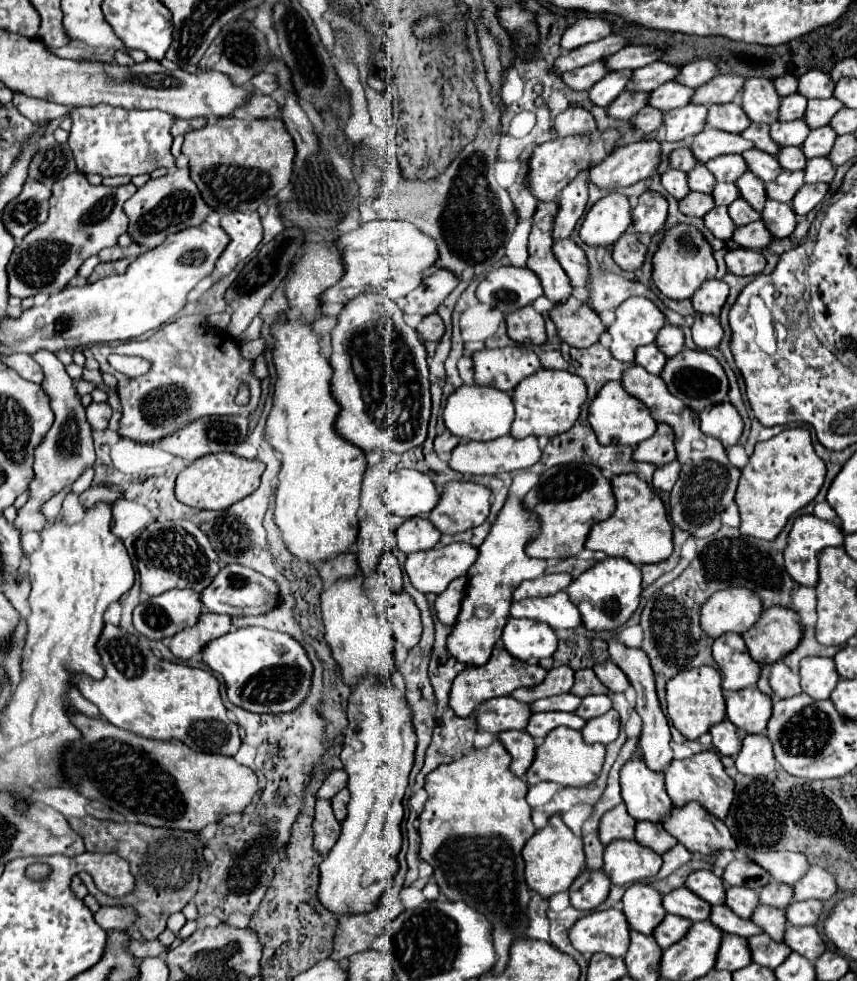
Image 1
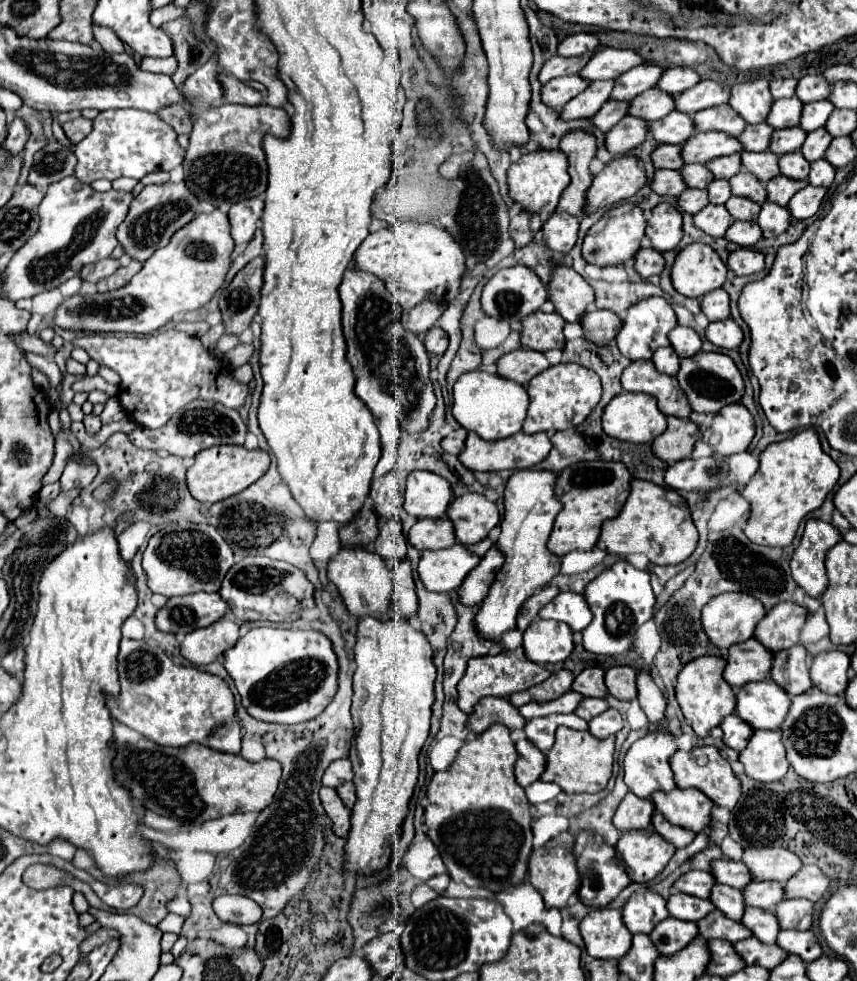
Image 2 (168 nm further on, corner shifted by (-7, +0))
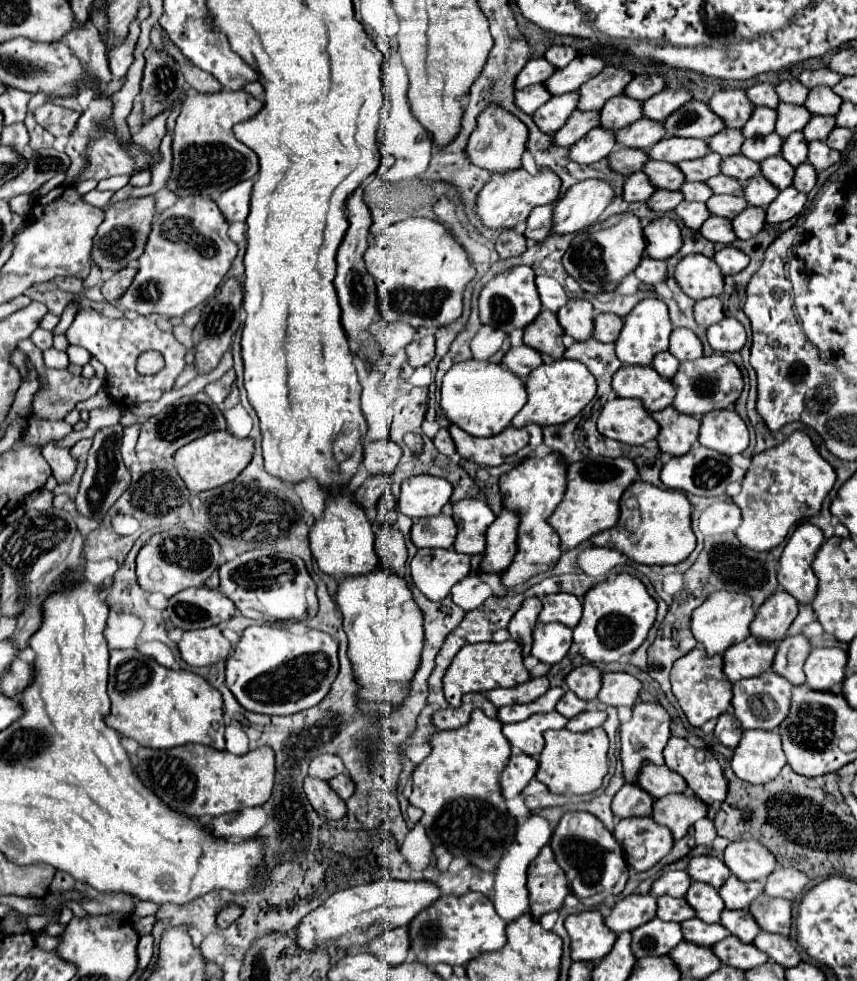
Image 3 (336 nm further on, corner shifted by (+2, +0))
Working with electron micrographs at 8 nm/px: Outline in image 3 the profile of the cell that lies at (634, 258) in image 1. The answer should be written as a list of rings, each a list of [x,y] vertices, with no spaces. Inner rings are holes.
[[[643,256],[637,270],[635,270],[635,276],[645,284],[657,284],[657,282],[665,280],[667,266],[663,260],[653,260],[649,256]]]

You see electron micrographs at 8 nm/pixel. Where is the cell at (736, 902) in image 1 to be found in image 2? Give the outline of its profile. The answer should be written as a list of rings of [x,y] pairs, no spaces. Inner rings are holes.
[[[716,884],[710,892],[710,902],[722,910],[732,920],[740,920],[744,914],[744,904],[742,904],[742,892],[724,884]]]

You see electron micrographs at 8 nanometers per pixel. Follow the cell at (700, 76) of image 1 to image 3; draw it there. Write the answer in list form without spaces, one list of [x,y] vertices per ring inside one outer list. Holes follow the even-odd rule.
[[[641,74],[641,76],[635,76],[627,88],[625,88],[625,94],[629,98],[635,98],[635,100],[647,100],[651,96],[655,96],[657,92],[661,92],[665,88],[665,76],[657,76],[657,74]]]

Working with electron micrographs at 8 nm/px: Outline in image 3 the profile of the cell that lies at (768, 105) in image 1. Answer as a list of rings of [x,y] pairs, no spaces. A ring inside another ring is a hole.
[[[719,90],[709,102],[711,110],[721,116],[727,128],[741,128],[753,114],[753,104],[749,102],[745,90]]]

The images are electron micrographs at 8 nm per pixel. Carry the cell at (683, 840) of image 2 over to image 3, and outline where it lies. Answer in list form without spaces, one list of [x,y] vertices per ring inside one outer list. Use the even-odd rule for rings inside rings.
[[[669,794],[653,804],[653,820],[661,826],[667,826],[673,834],[673,840],[681,840],[687,830],[707,814],[707,806],[685,794]]]

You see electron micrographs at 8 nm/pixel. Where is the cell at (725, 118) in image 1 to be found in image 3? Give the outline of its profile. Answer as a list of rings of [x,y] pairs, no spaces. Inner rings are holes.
[[[697,100],[687,102],[679,110],[675,110],[665,122],[667,136],[685,136],[685,138],[701,138],[709,140],[713,134],[719,134],[725,128],[725,122],[713,114],[713,110]]]

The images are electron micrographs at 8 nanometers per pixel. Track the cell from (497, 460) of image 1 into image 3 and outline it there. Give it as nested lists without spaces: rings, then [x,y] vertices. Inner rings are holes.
[[[451,424],[449,428],[451,438],[455,442],[457,454],[469,462],[481,464],[481,466],[501,466],[501,464],[519,464],[521,460],[525,460],[527,456],[531,456],[531,452],[543,442],[543,434],[541,434],[541,426],[537,424],[527,424],[523,428],[505,428],[501,434],[493,436],[493,438],[477,438],[471,436],[467,432],[463,432],[459,426]]]

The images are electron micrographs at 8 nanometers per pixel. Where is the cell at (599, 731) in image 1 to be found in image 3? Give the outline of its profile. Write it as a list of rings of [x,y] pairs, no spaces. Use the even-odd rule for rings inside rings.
[[[601,710],[581,712],[581,714],[575,716],[573,720],[569,720],[567,730],[571,730],[571,732],[587,732],[587,730],[593,730],[593,728],[603,726],[605,720],[607,720],[607,714],[601,712]]]

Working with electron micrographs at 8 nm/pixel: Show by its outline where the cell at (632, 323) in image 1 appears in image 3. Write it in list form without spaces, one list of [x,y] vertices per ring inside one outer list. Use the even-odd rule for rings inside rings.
[[[645,298],[641,300],[625,318],[623,318],[623,330],[619,334],[619,338],[615,340],[615,352],[617,358],[623,364],[641,364],[641,366],[649,366],[653,356],[657,352],[663,352],[669,348],[669,334],[671,334],[673,326],[669,320],[669,312],[663,300],[657,298]]]

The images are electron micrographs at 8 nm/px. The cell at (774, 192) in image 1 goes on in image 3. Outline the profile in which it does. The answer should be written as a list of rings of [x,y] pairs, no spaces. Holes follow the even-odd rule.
[[[757,174],[755,178],[749,180],[749,184],[745,186],[745,198],[749,202],[749,206],[769,206],[769,202],[773,202],[773,198],[777,198],[779,190],[763,176]]]

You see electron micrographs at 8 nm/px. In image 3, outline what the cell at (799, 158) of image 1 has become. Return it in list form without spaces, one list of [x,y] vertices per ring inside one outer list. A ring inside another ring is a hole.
[[[771,156],[771,158],[765,158],[765,160],[761,162],[761,174],[763,174],[773,186],[777,186],[779,190],[785,190],[785,188],[791,186],[791,182],[793,182],[795,168],[789,166],[789,162],[785,162],[785,158],[781,158],[781,156]]]

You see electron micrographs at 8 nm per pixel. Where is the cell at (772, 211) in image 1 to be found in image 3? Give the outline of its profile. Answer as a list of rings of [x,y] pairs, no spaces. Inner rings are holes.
[[[747,206],[737,218],[733,218],[733,228],[735,228],[737,238],[741,240],[757,236],[765,228],[765,210]]]

